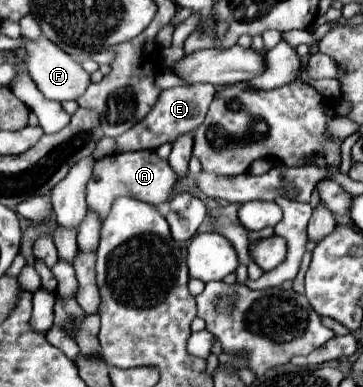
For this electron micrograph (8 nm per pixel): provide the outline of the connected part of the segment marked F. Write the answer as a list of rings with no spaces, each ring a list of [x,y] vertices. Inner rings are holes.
[[[41,36],[39,40],[27,40],[25,48],[29,54],[25,64],[29,66],[31,78],[49,100],[65,102],[65,100],[79,100],[79,96],[83,96],[83,92],[91,84],[91,76],[89,76],[89,72],[83,70],[83,66],[79,62],[75,62],[71,56],[67,56],[61,48],[55,48],[55,44],[51,44],[45,36]]]

